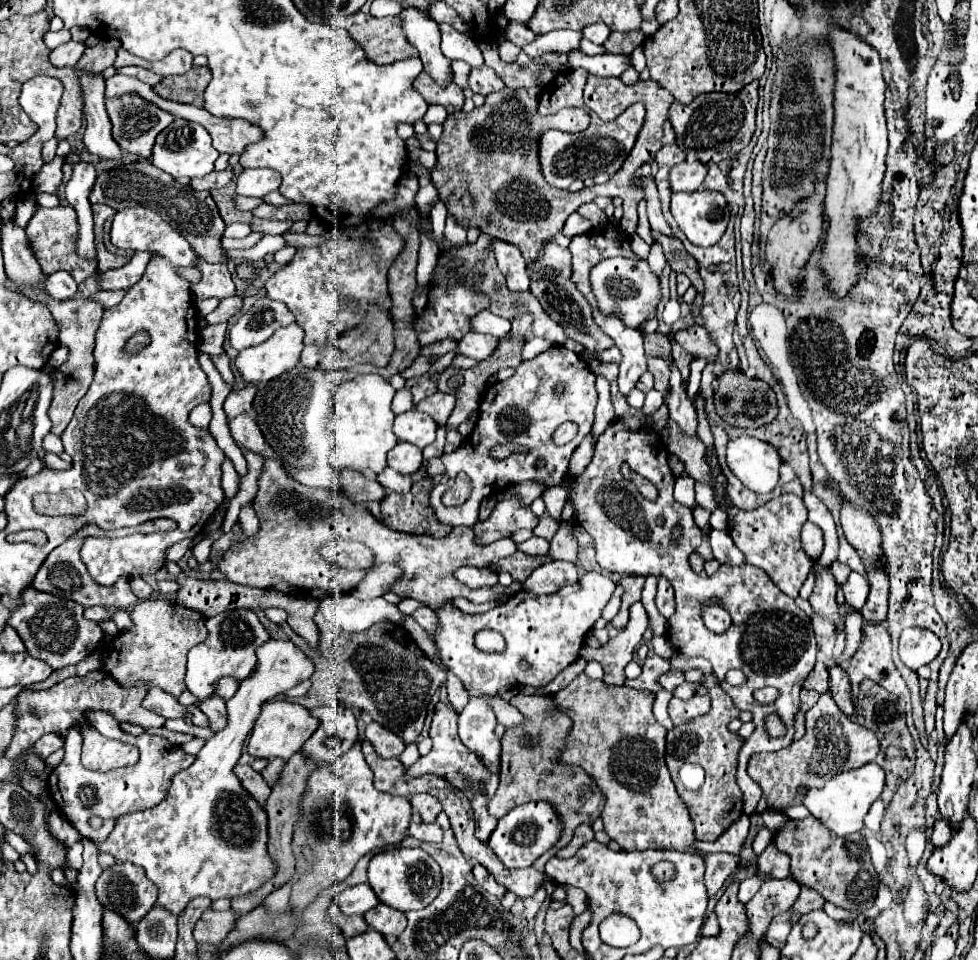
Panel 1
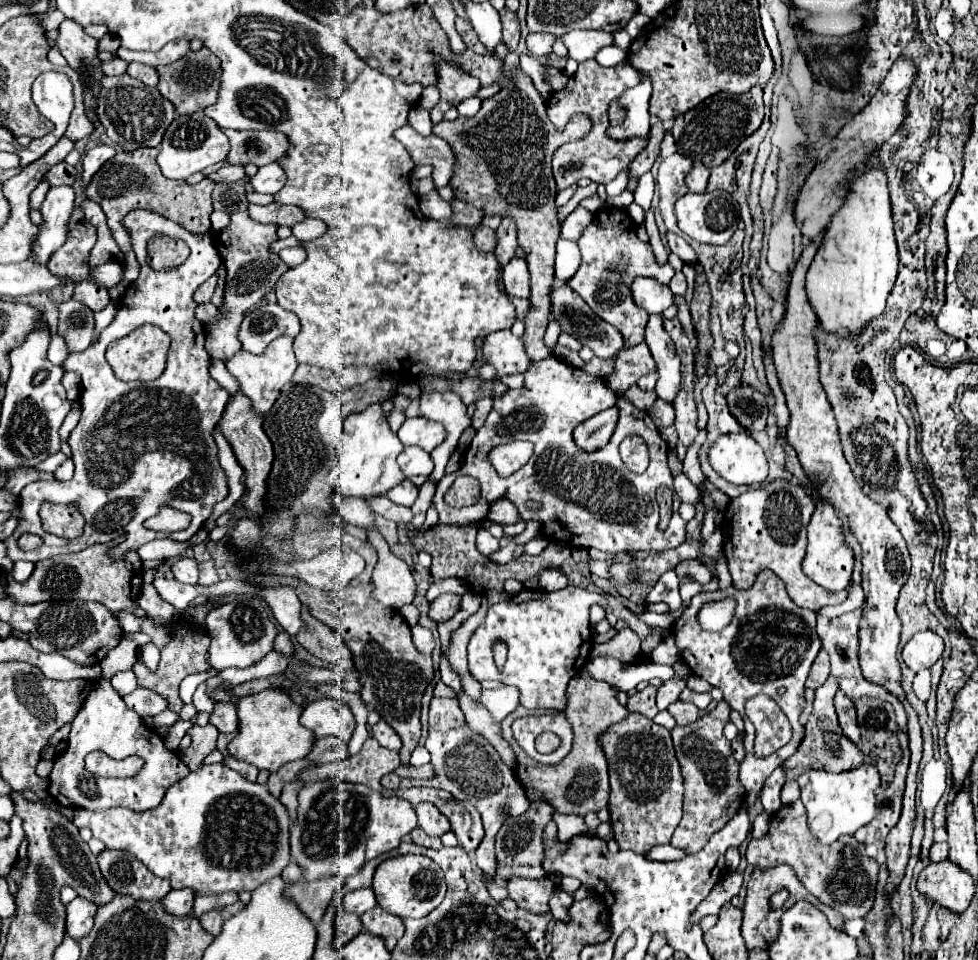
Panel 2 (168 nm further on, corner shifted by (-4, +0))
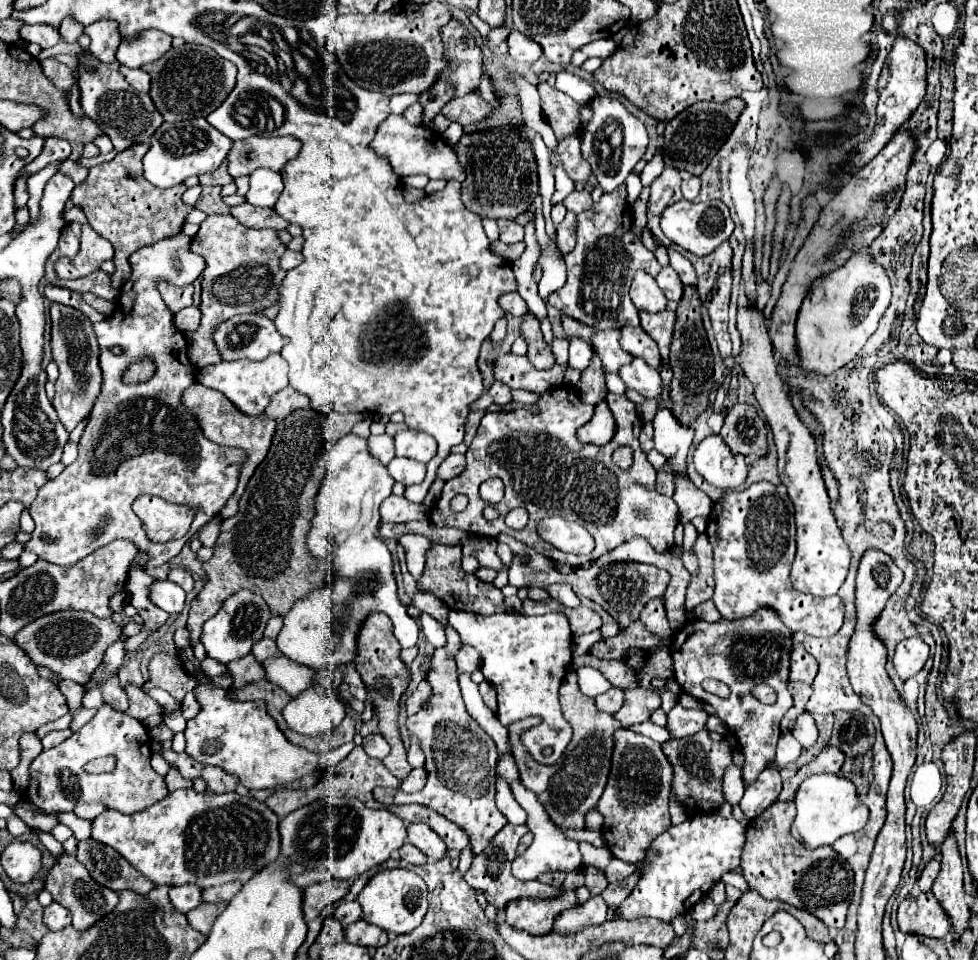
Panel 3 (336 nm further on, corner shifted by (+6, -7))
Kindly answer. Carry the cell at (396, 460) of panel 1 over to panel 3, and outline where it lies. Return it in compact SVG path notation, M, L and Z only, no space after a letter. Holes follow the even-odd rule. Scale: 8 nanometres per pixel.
M394 458L386 468L396 482L402 482L406 486L420 484L426 476L426 466L422 462L408 460L408 458Z

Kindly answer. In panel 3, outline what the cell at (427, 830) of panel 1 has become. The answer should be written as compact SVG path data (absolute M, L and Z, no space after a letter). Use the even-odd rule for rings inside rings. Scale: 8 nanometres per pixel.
M404 842L404 846L400 848L400 858L406 860L408 864L424 864L428 858L424 854L420 854L420 850L416 850L416 846L412 846L410 842Z

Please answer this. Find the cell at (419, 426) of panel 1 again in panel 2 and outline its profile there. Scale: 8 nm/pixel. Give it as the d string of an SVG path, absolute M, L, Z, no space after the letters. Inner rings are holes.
M414 417L414 419L406 419L402 423L398 437L404 445L418 445L430 453L444 441L446 433L440 423L428 421L424 417Z

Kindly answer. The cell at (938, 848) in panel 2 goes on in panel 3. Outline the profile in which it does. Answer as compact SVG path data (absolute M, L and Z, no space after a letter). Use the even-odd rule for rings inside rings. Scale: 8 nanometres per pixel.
M936 860L928 862L928 866L922 870L922 874L920 874L920 878L918 878L918 886L920 886L922 892L928 892L928 890L932 888L932 882L934 882L934 878L938 876L938 872L940 872L940 864L938 864Z

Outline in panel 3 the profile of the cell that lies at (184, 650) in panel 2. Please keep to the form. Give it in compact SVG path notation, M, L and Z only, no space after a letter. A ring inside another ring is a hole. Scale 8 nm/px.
M128 684L128 686L126 686L126 694L128 694L128 702L130 702L126 714L130 714L132 718L136 718L136 720L142 722L142 720L148 718L150 714L160 712L160 704L158 704L154 698L150 698L148 694L144 694L138 686Z

